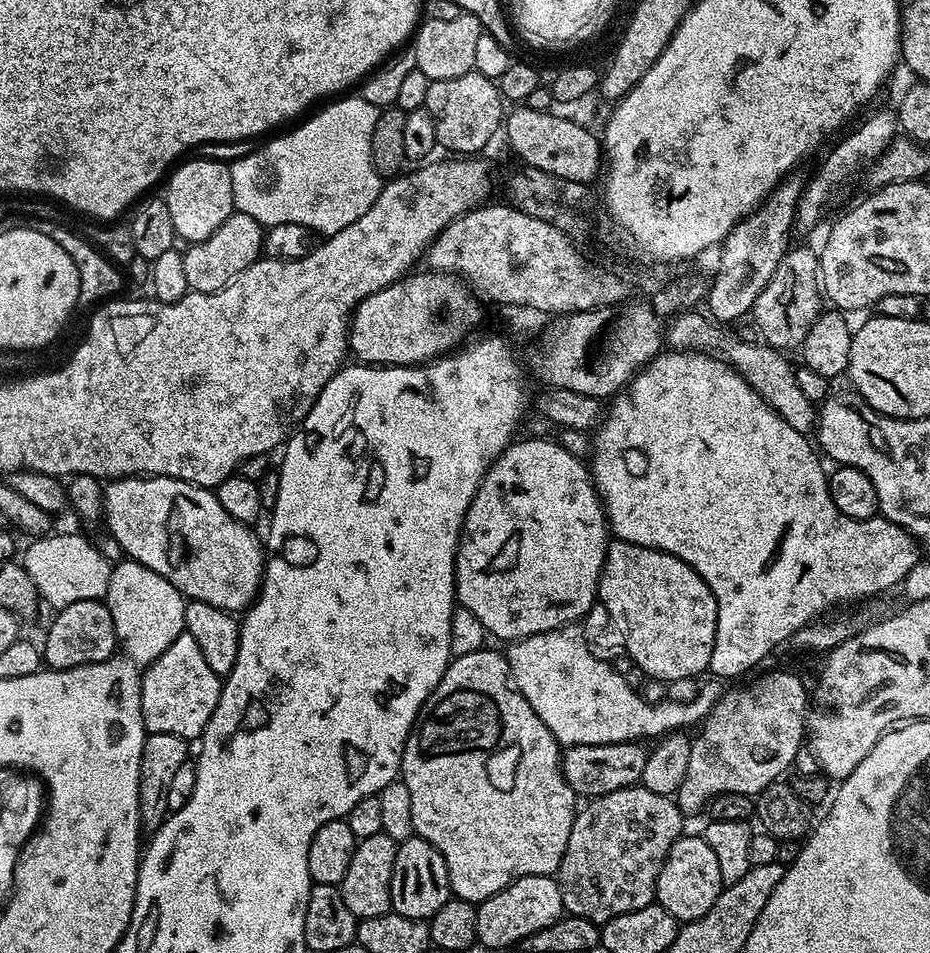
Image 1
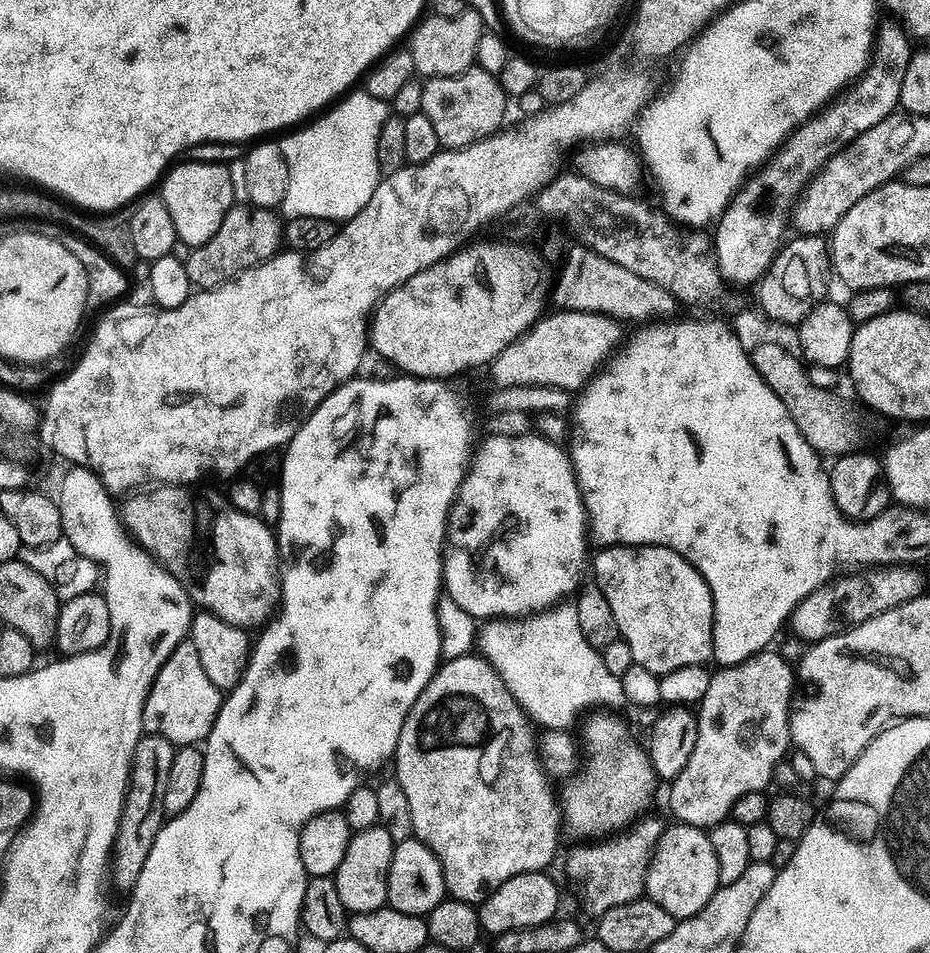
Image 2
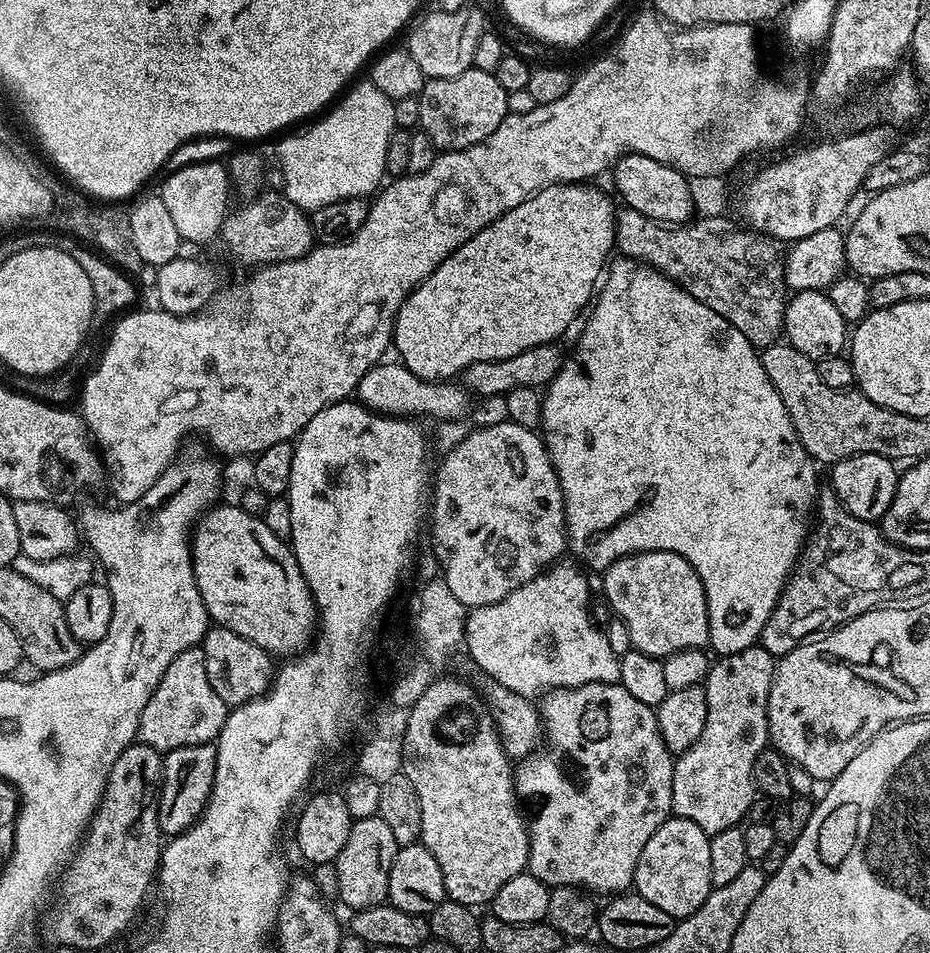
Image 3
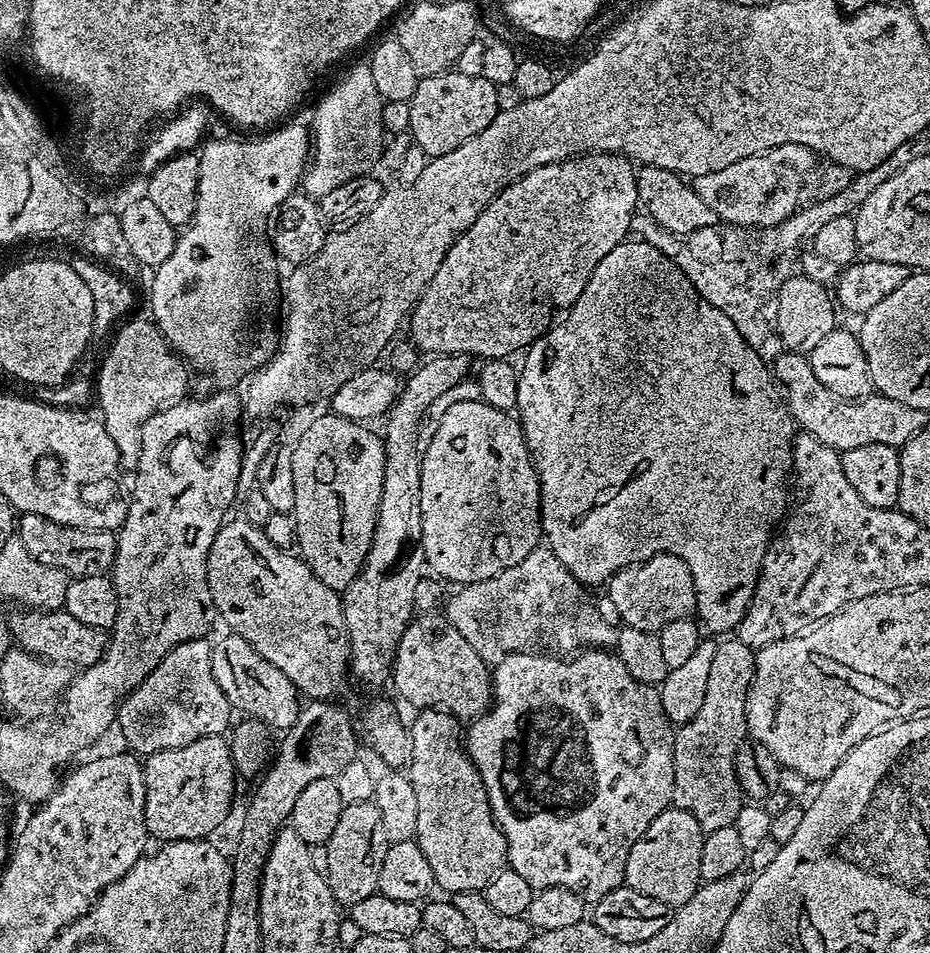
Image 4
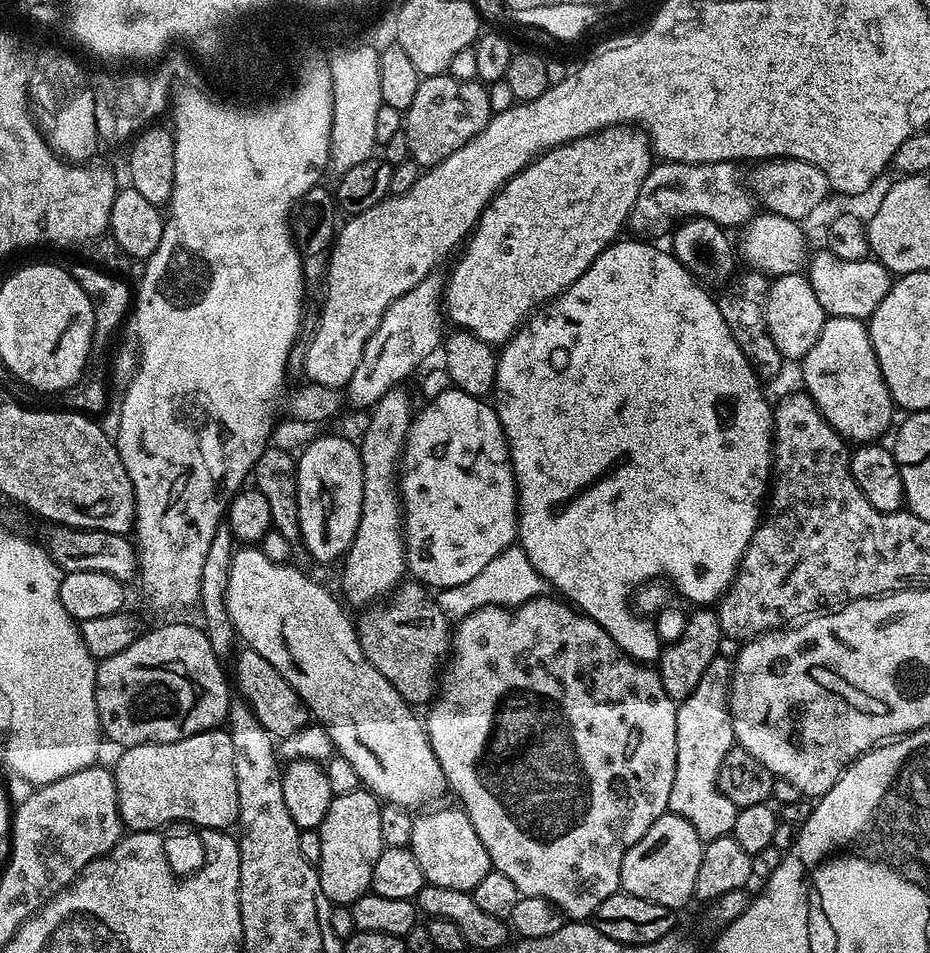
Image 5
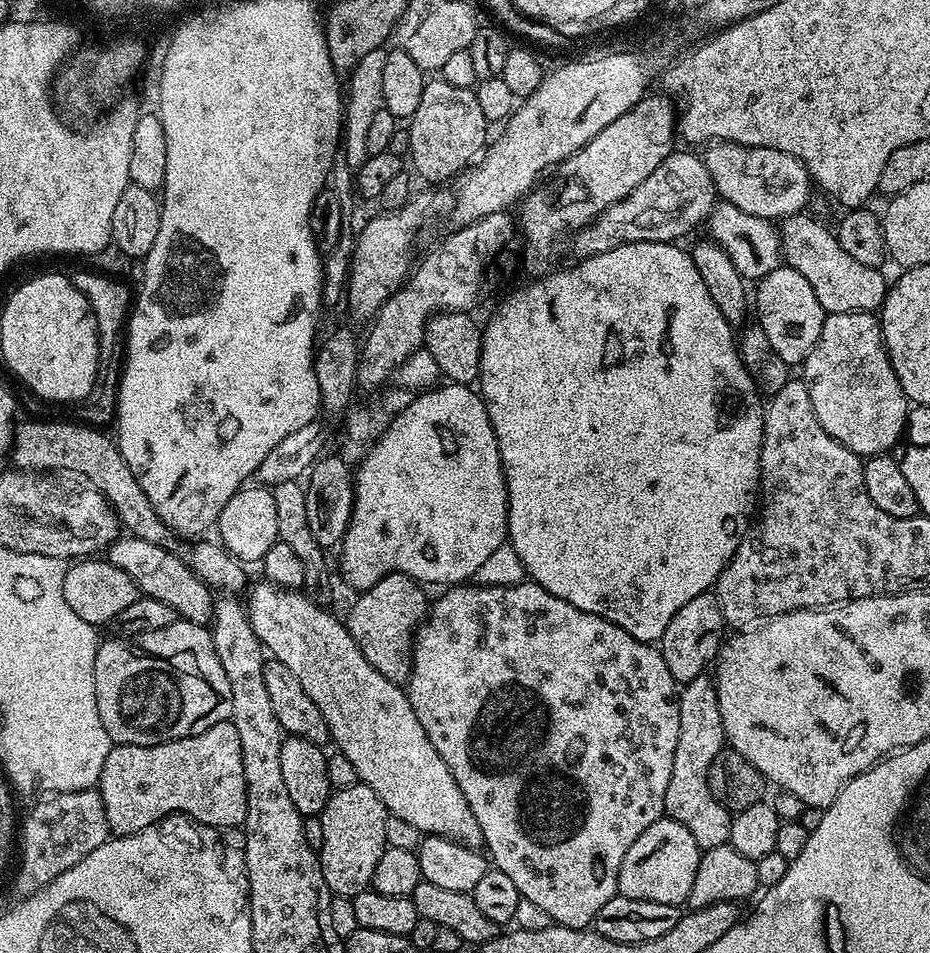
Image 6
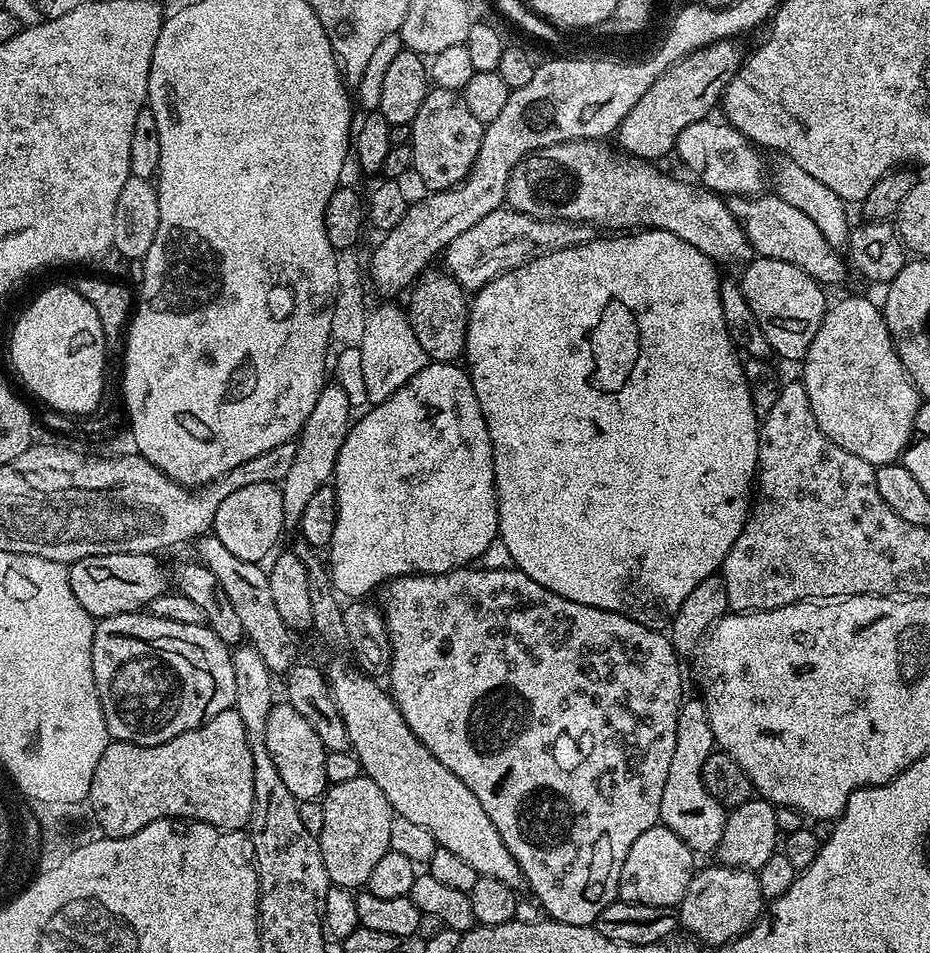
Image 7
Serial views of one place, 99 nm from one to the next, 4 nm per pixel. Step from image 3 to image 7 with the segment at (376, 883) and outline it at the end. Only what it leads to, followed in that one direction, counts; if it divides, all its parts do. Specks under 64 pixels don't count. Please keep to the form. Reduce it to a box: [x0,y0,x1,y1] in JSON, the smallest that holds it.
[318,774,394,889]

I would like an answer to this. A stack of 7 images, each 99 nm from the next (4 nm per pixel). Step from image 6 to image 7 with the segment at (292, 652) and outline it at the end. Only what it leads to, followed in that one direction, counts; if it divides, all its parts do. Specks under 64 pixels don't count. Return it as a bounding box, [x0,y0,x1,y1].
[326,664,526,890]

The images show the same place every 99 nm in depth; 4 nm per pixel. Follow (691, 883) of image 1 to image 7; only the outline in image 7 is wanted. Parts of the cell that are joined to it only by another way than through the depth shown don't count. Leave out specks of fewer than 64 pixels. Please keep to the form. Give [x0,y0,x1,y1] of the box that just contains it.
[619,826,694,909]

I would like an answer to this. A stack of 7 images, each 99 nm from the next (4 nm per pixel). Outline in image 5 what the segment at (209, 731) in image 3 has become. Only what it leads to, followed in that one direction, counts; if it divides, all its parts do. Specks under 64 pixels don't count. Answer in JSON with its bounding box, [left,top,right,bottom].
[96,624,230,748]

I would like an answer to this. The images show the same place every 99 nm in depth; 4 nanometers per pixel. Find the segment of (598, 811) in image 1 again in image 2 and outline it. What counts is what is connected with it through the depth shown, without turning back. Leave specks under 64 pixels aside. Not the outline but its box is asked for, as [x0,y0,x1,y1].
[564,819,665,918]

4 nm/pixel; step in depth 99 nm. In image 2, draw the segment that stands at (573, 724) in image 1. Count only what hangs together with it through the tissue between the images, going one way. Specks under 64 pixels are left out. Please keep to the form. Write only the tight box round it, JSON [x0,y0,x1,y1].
[478,602,625,729]

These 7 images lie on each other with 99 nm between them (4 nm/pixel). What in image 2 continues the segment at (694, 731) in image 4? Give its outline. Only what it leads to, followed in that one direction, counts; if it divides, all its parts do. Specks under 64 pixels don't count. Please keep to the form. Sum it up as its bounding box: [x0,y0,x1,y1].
[667,650,794,830]

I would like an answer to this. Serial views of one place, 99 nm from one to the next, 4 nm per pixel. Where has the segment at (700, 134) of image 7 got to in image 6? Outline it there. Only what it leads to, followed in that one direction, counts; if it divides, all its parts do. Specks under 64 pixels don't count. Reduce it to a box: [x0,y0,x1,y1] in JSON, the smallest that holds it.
[703,141,812,220]

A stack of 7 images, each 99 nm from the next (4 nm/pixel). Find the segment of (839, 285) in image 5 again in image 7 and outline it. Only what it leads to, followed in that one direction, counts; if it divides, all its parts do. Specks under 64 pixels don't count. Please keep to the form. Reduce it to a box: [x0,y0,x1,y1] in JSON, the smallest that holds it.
[727,194,846,285]

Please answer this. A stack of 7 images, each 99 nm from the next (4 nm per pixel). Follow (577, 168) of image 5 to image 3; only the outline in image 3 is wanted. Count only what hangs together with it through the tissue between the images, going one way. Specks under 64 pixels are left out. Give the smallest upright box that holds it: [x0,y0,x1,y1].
[392,182,617,382]

